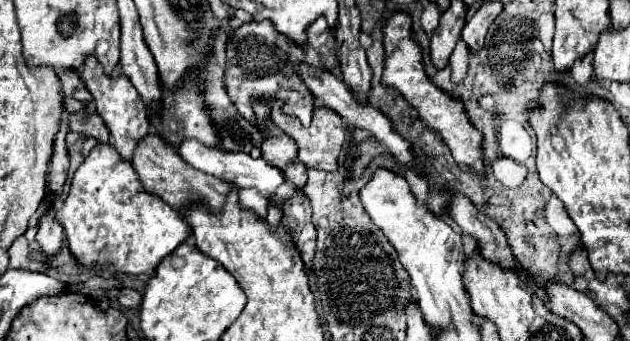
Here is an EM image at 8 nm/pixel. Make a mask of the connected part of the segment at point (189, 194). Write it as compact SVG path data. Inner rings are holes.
M149 132L147 138L143 138L143 142L139 142L139 146L135 148L135 154L131 158L131 164L135 166L135 172L139 174L143 188L151 194L157 194L173 208L179 208L179 206L183 208L187 202L201 196L211 210L219 210L231 187L230 183L223 182L209 174L203 174L203 172L195 170L193 166L187 166L187 162L183 162L183 158L179 158L177 150L173 150L167 142L163 142L163 138L155 132Z

